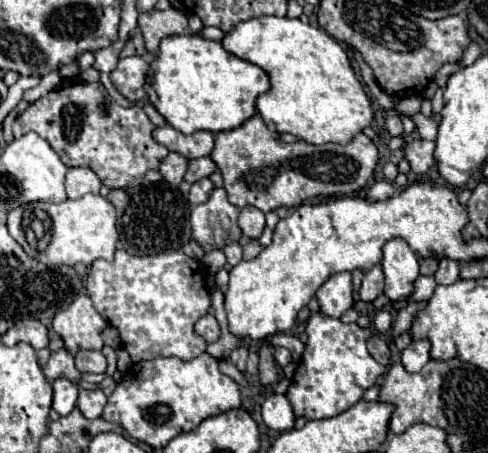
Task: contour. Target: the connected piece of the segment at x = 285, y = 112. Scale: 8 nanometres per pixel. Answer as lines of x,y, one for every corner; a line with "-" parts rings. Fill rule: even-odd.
259,16
259,18
251,18
235,24
229,32
225,32
221,44
227,52
251,64
257,64
267,72
271,86
265,94
257,96
255,106
263,122
267,126
273,126
279,134
289,132
305,140
307,144
325,144
325,142
347,144
357,132
361,132
371,124
373,110
371,110
369,98
361,82
357,80
345,50
323,28
305,24
299,18
291,20
291,18
277,18
277,16

